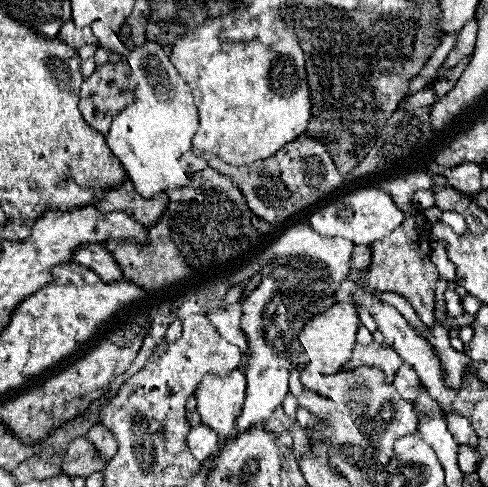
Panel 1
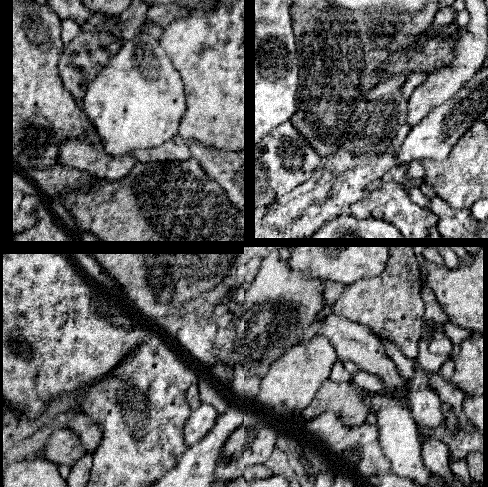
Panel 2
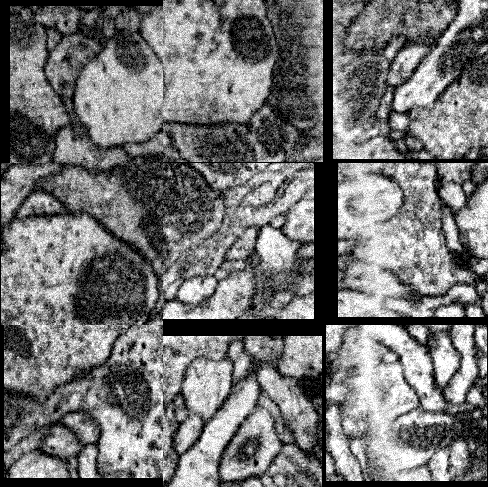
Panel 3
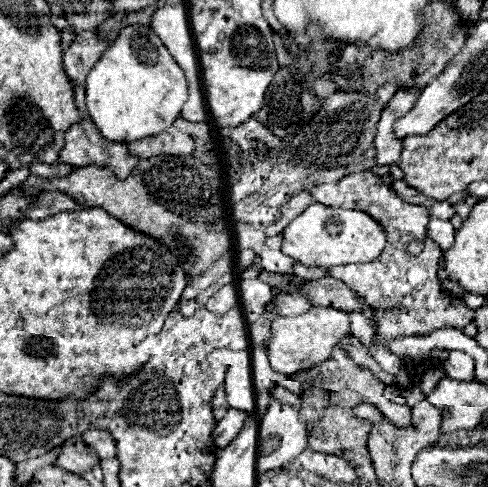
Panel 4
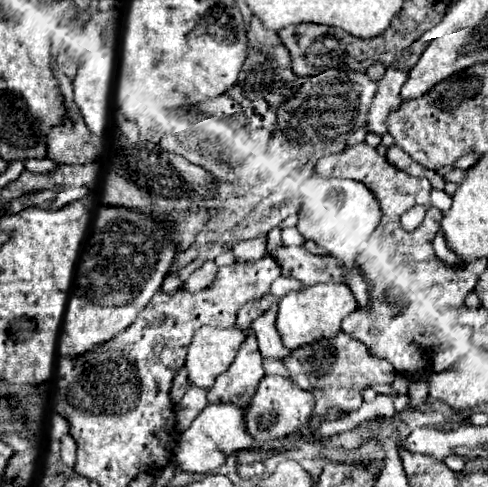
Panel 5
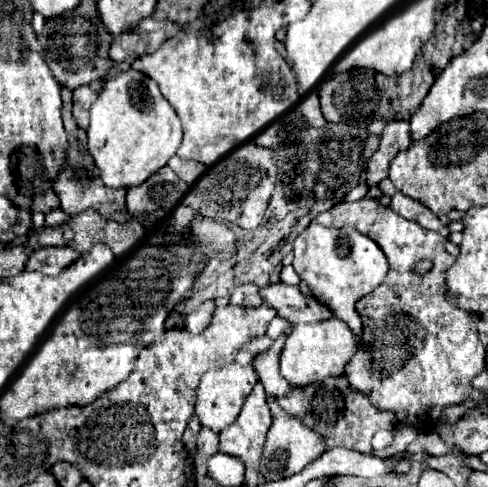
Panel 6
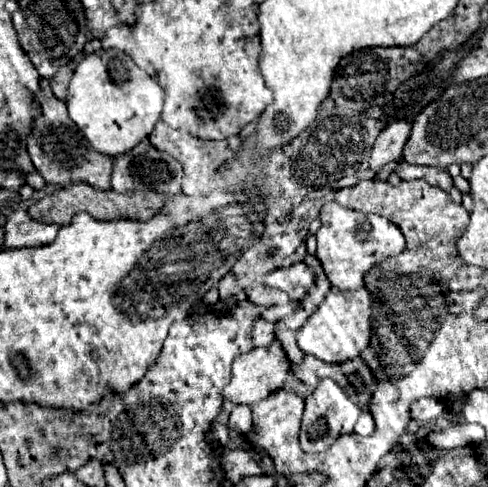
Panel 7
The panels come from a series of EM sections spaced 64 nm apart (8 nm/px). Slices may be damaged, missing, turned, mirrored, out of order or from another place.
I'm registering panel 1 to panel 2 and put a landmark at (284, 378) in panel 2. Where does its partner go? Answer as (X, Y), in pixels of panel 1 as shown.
(312, 336)

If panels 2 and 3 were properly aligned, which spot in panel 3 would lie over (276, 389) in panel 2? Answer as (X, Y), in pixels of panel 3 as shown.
(304, 358)

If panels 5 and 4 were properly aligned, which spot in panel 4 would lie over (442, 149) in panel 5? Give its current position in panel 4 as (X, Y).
(445, 179)

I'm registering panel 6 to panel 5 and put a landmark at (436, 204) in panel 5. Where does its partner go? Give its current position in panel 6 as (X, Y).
(446, 254)

